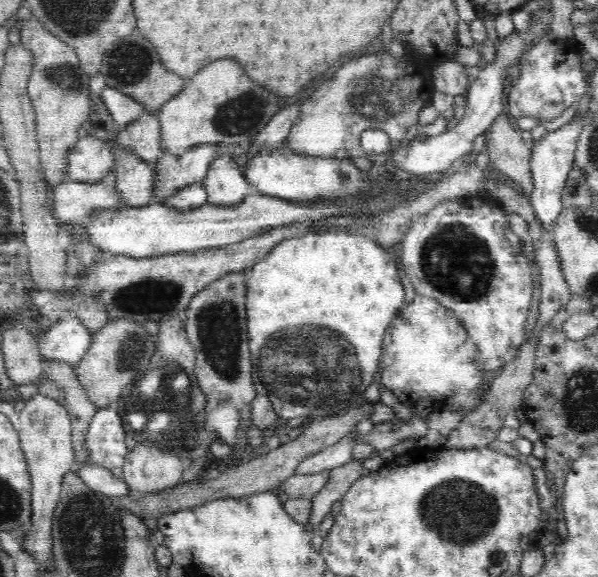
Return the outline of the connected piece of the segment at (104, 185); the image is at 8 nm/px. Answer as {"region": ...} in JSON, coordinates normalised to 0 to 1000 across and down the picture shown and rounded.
{"region":[[[194,300],[157,317],[105,314],[84,326],[82,367],[99,386],[140,385],[156,360],[189,366],[199,354]]]}

